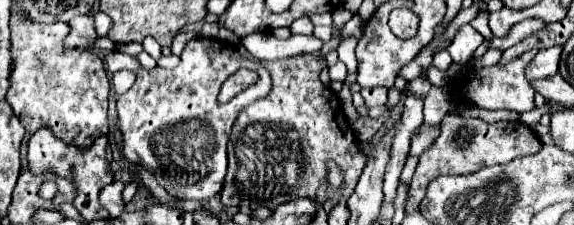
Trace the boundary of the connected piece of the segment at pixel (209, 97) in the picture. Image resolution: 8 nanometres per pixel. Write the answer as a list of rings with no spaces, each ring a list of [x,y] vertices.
[[[198,37],[192,39],[182,55],[180,55],[180,65],[176,69],[144,69],[136,57],[112,51],[105,57],[106,69],[116,72],[121,69],[129,69],[136,75],[134,85],[118,97],[116,107],[118,107],[118,119],[120,119],[120,129],[122,129],[122,153],[126,155],[128,161],[138,161],[142,167],[148,167],[156,181],[164,185],[166,191],[172,191],[178,199],[212,199],[216,193],[220,193],[226,177],[226,167],[228,167],[228,155],[226,155],[226,145],[228,137],[232,133],[234,119],[238,117],[238,111],[246,107],[246,101],[240,101],[238,107],[234,105],[218,105],[216,97],[220,92],[225,79],[241,68],[254,69],[256,73],[268,73],[260,61],[256,59],[246,59],[242,57],[232,43],[220,41],[220,39],[206,39]]]

